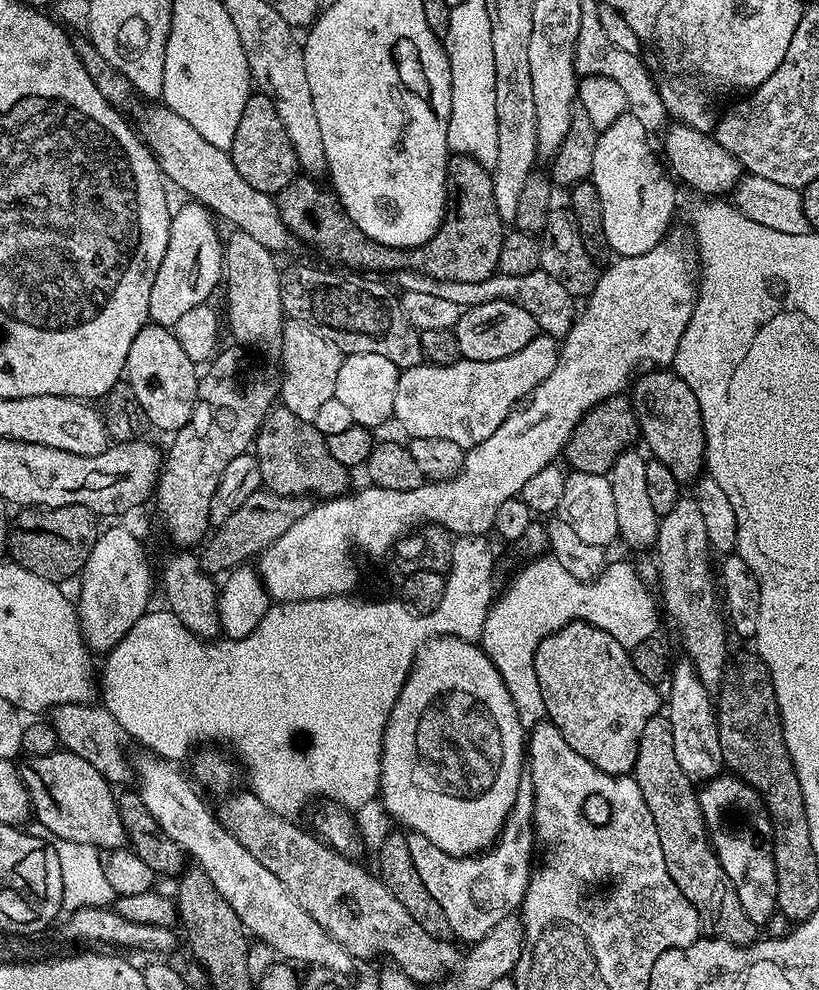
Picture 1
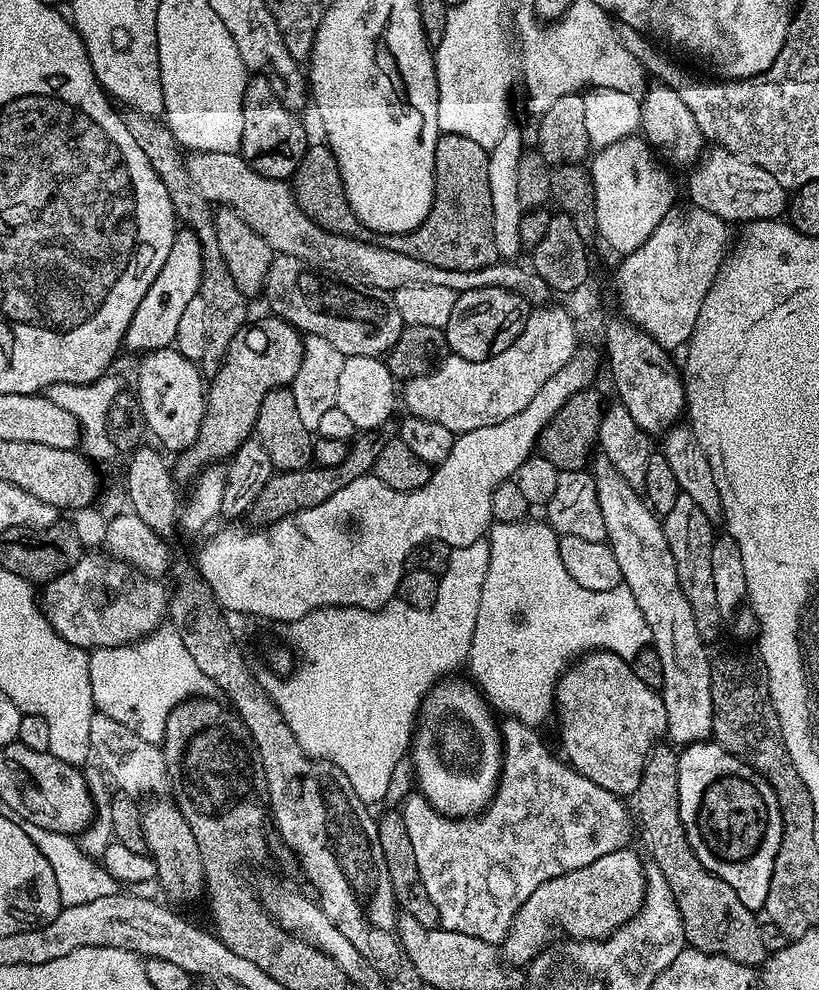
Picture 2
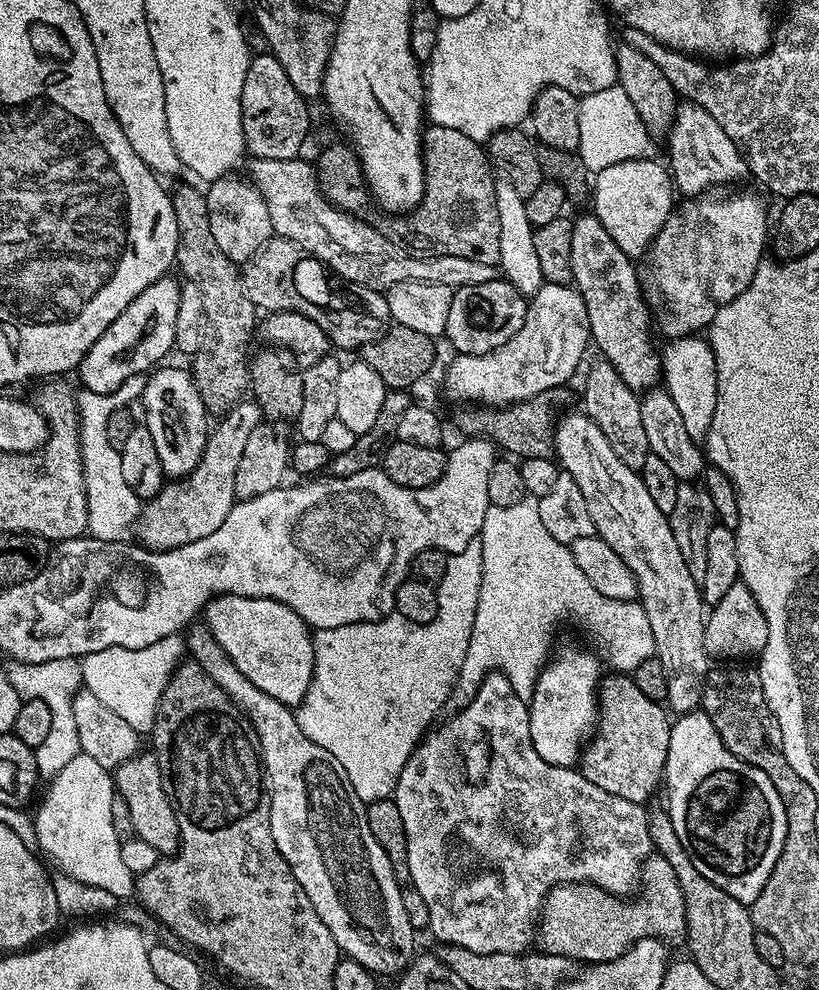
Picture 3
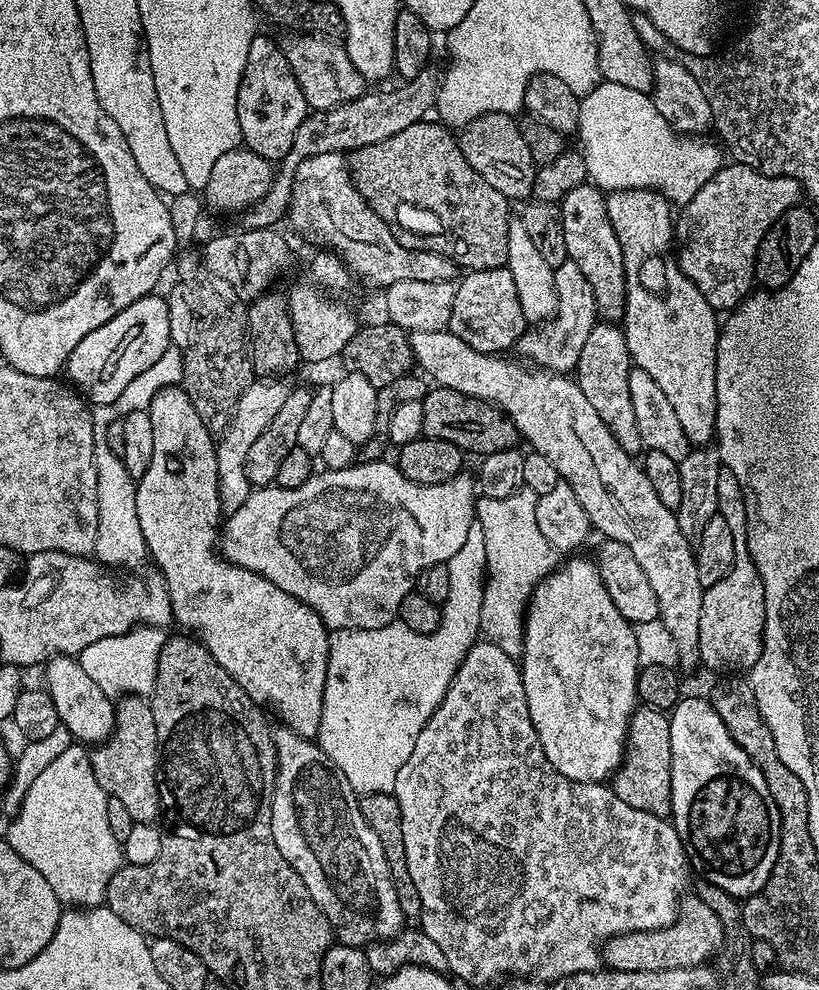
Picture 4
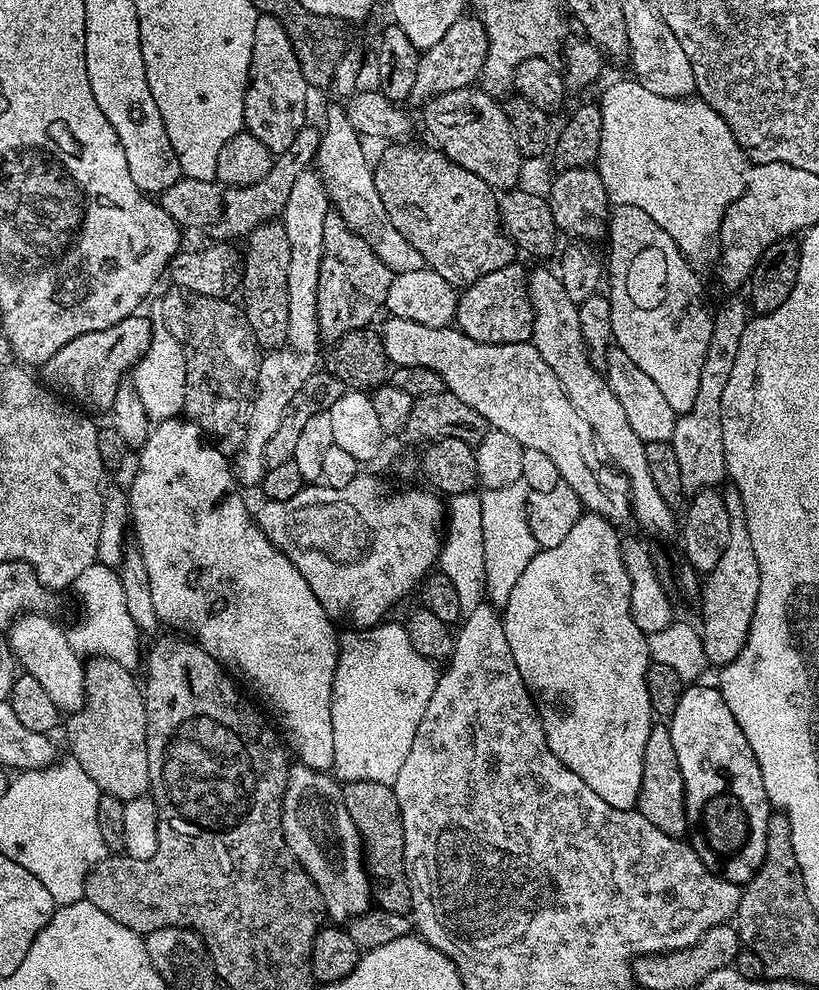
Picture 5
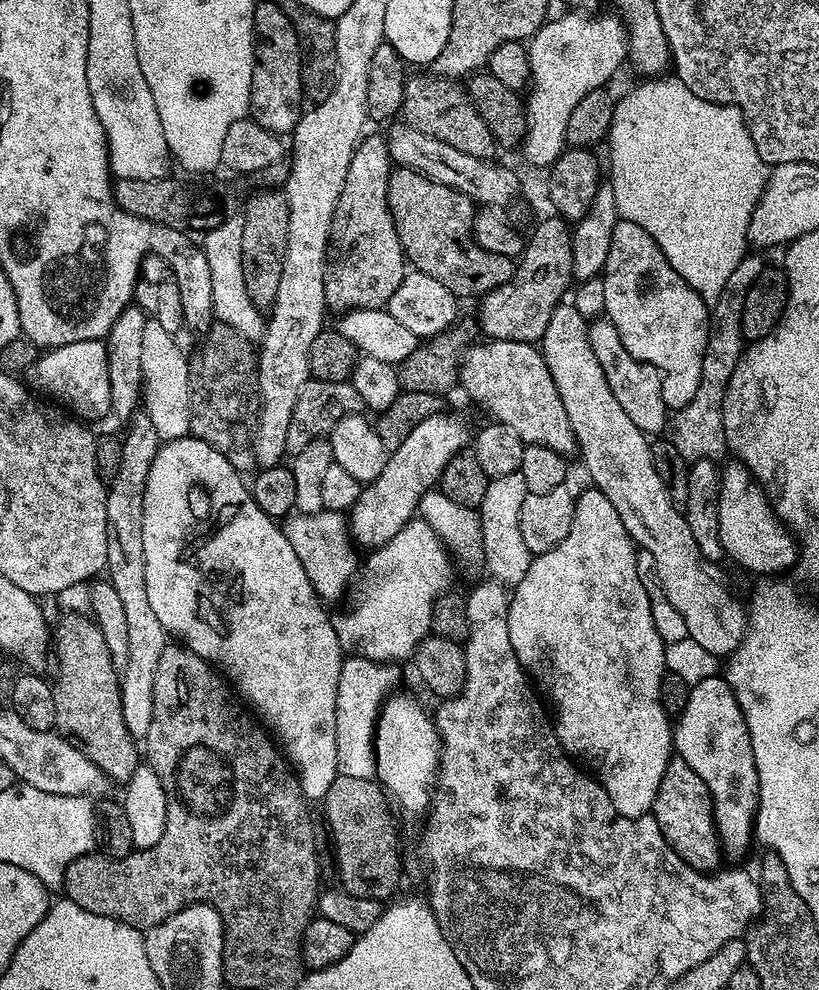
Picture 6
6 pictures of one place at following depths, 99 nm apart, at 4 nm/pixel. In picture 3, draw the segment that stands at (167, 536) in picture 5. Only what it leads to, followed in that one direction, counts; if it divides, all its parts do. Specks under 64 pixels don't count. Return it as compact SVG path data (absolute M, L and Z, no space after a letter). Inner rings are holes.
M187 367L160 368L156 373L151 373L145 382L143 404L142 424L150 430L150 435L154 438L154 446L158 450L158 459L162 462L165 477L189 476L202 458L202 450L210 431L210 415L203 406L191 371ZM213 596L203 609L202 620L218 646L226 650L230 662L262 694L270 694L270 698L278 698L278 702L289 706L303 702L314 674L314 632L290 606L270 598Z

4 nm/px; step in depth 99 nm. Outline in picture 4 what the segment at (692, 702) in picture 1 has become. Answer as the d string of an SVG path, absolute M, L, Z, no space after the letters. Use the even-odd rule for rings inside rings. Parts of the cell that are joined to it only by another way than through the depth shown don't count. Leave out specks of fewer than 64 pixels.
M447 330L413 332L410 339L412 359L429 381L501 408L514 422L517 433L532 443L531 451L550 458L561 481L568 484L578 502L582 502L582 510L586 510L593 529L600 531L601 537L622 542L622 546L634 553L638 566L642 566L650 581L654 598L658 598L659 619L666 630L670 630L674 646L678 646L679 667L697 667L704 587L698 582L693 545L689 537L682 534L675 512L662 506L643 467L618 446L606 422L598 418L575 379L568 374L529 366L519 359L507 360L509 357L504 354L479 352Z

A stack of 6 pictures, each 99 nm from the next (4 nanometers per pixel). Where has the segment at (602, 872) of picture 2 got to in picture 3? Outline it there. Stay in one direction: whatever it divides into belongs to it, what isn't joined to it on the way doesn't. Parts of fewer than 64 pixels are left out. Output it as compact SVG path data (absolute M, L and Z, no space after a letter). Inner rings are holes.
M653 854L644 861L642 869L642 892L644 888L644 900L637 898L624 899L613 896L612 893L596 884L560 884L557 888L551 888L548 897L542 901L542 911L538 916L538 923L534 928L534 944L541 952L547 952L550 956L567 956L573 962L584 960L585 965L605 964L611 960L617 960L632 944L639 940L645 940L648 936L657 937L665 942L672 940L683 941L688 927L686 926L686 906L682 886L678 886L678 874L659 854Z

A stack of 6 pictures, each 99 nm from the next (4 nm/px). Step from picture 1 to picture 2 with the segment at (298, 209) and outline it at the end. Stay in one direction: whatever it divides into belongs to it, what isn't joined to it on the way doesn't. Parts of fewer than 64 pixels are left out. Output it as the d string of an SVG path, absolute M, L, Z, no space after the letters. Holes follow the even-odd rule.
M441 134L436 143L436 197L430 214L412 232L379 233L380 247L394 250L394 254L407 254L410 258L418 258L418 262L430 262L430 266L442 266L442 270L478 270L482 266L497 263L501 257L498 254L498 246L494 246L488 153L489 149L478 146L478 142L470 138L462 138L462 134ZM313 143L308 147L298 170L290 177L292 193L296 195L298 206L327 232L333 232L339 236L354 236L357 240L371 241L374 233L363 227L354 214L354 210L350 210L350 202L346 198L346 190L334 154L328 149L327 143L319 143Z

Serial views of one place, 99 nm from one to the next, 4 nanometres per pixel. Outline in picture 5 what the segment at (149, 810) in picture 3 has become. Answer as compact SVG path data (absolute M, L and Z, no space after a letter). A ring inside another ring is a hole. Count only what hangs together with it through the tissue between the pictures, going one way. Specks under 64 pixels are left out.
M97 656L89 659L84 665L84 705L80 711L73 712L67 717L68 720L68 748L71 759L78 762L78 766L82 766L82 770L86 770L86 774L90 774L90 778L94 778L94 782L100 787L101 793L105 796L113 796L119 800L136 800L139 796L145 795L149 791L150 785L150 766L148 765L148 719L146 718L146 710L144 709L144 694L141 685L136 684L133 669L122 666L118 662L114 662L105 656Z

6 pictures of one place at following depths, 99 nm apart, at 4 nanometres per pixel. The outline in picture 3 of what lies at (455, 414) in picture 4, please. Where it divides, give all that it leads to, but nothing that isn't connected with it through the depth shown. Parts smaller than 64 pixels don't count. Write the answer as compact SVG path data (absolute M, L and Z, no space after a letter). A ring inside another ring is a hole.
M571 387L548 388L538 394L533 400L523 400L521 404L507 406L464 406L456 416L456 424L468 438L483 438L491 440L497 449L506 451L513 457L549 458L554 452L554 437L556 422L565 410L571 409Z

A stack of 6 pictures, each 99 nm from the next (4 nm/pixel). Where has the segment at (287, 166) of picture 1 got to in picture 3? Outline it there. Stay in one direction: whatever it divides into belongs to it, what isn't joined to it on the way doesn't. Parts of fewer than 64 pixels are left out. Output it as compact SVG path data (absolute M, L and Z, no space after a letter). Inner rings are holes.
M267 50L261 52L261 56L249 59L246 82L242 82L244 147L249 157L258 160L294 160L303 153L300 151L308 140L308 127L312 124L308 117L310 104L294 90L286 70L282 70L282 62Z

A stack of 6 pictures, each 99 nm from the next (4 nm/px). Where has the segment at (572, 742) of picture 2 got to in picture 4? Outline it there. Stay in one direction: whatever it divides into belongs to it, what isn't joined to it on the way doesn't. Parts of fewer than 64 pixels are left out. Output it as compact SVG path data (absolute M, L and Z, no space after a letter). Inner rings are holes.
M637 707L628 723L628 742L624 750L624 760L611 777L613 792L634 806L634 810L646 810L646 814L672 815L672 791L670 790L670 722L659 708Z

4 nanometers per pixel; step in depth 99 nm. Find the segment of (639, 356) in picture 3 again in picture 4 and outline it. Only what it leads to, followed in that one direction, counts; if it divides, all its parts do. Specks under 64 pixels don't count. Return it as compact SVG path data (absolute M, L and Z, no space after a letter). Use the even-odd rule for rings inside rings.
M591 182L574 186L559 202L562 218L562 234L566 234L566 254L569 260L582 270L586 282L590 282L590 290L594 290L594 302L597 313L605 321L616 322L624 315L626 306L626 270L622 262L622 246L618 246L618 234L614 234L614 226L610 226L610 214L605 193Z

